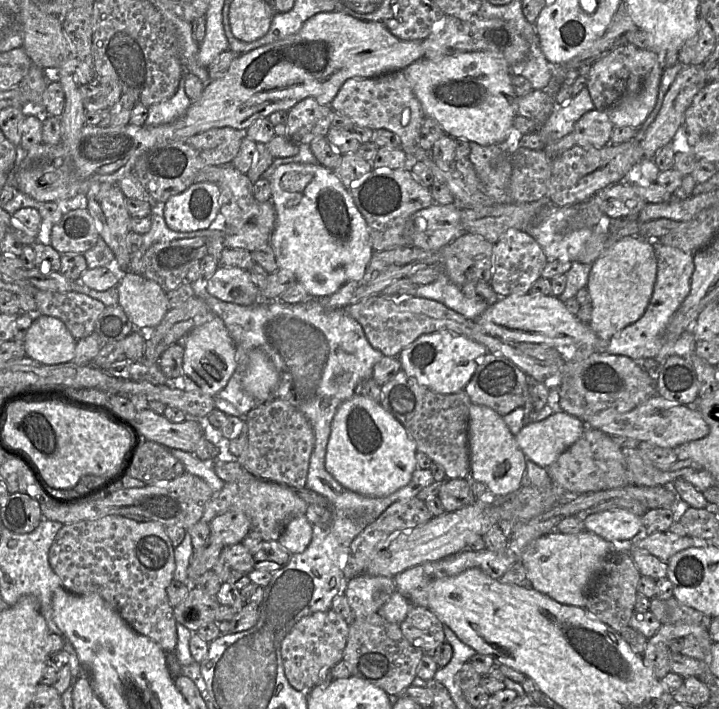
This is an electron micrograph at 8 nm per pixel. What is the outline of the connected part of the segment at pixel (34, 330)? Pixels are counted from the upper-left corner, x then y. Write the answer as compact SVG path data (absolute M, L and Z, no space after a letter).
M41 315L34 319L23 342L26 356L41 364L73 362L76 340L55 317Z

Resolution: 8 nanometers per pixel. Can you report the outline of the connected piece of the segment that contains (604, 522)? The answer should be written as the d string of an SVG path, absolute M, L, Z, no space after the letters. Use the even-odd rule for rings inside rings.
M624 509L592 513L581 519L586 531L611 543L632 543L643 532L641 517Z

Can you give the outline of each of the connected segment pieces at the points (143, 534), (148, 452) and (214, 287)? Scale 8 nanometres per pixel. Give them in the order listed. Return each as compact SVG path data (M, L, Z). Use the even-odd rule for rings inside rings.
M105 516L65 524L49 549L48 559L67 591L100 595L135 632L152 639L166 653L175 651L176 620L166 593L175 571L174 547L161 523Z
M144 440L138 449L128 475L154 485L164 480L172 480L185 473L184 465L169 449L156 442Z
M219 266L206 281L206 290L212 296L229 303L248 306L260 300L259 288L248 270Z

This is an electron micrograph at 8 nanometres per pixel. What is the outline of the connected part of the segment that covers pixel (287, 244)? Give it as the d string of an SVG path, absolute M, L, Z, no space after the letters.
M321 164L280 165L270 179L276 210L270 244L279 269L292 271L311 297L336 293L343 285L363 278L374 252L367 222L349 189Z

